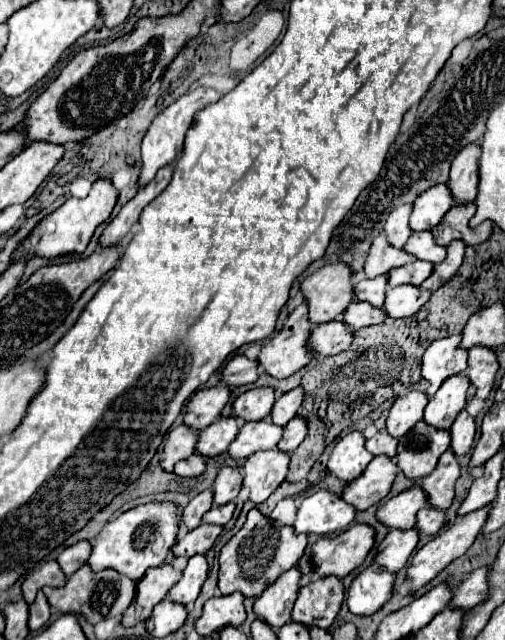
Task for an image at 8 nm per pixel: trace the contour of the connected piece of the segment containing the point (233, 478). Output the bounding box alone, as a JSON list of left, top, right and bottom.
[214,467,242,505]

